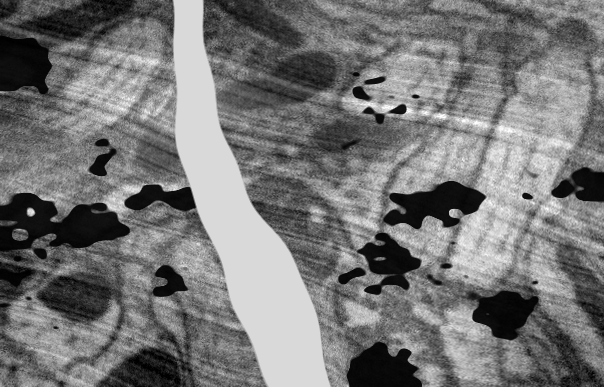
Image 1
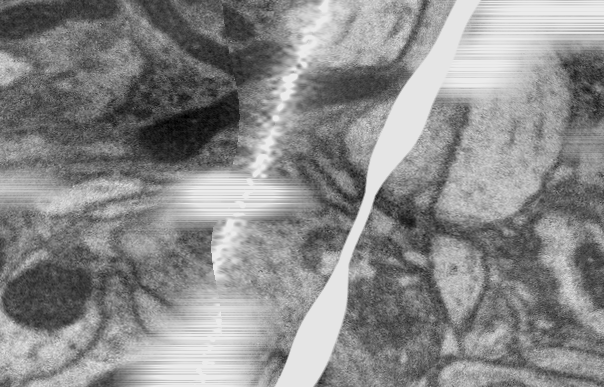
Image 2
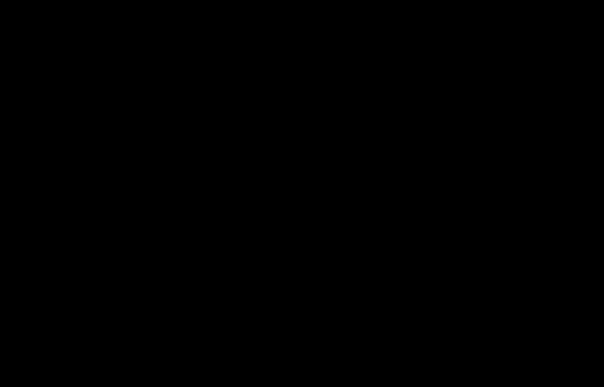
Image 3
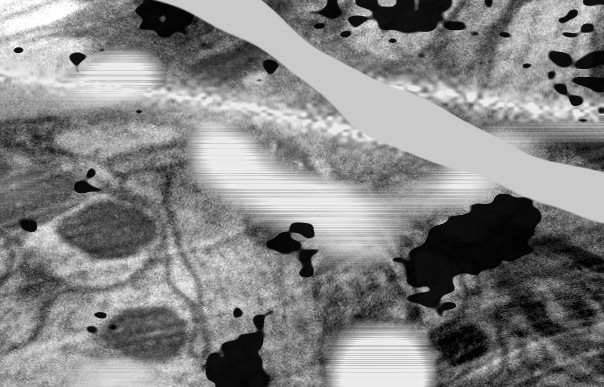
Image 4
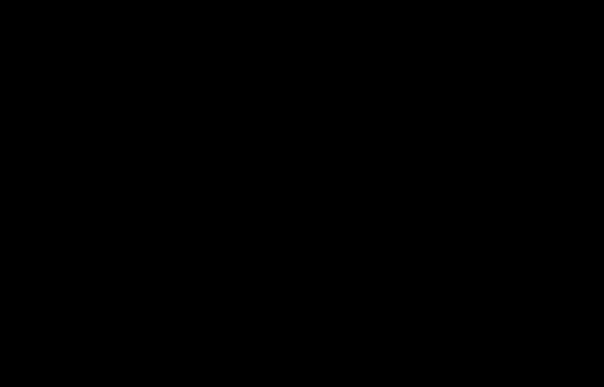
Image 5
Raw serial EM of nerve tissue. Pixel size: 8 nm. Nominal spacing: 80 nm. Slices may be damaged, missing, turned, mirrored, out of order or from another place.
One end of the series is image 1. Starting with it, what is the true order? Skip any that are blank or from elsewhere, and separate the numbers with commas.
1, 2, 4

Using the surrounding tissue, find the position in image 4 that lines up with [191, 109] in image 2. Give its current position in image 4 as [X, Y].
[215, 49]

